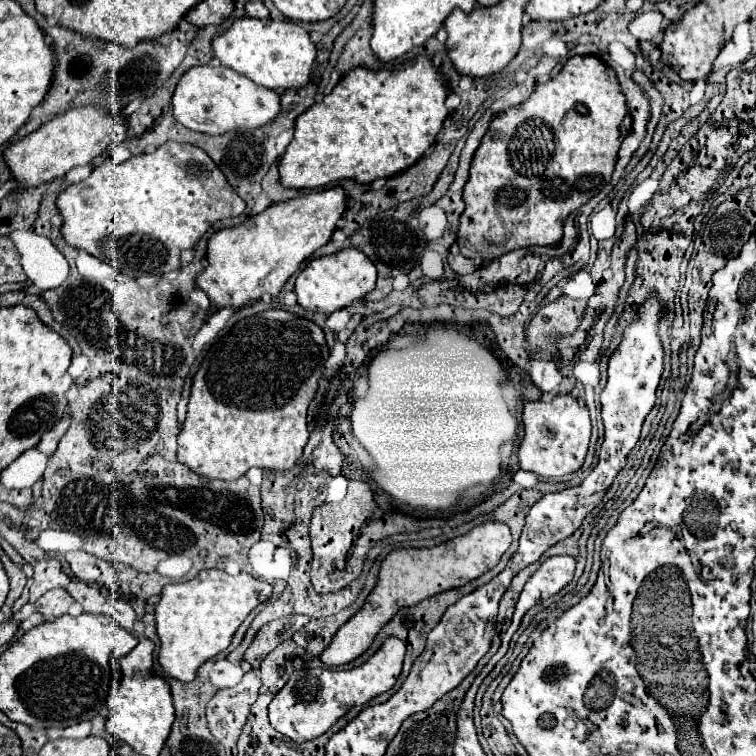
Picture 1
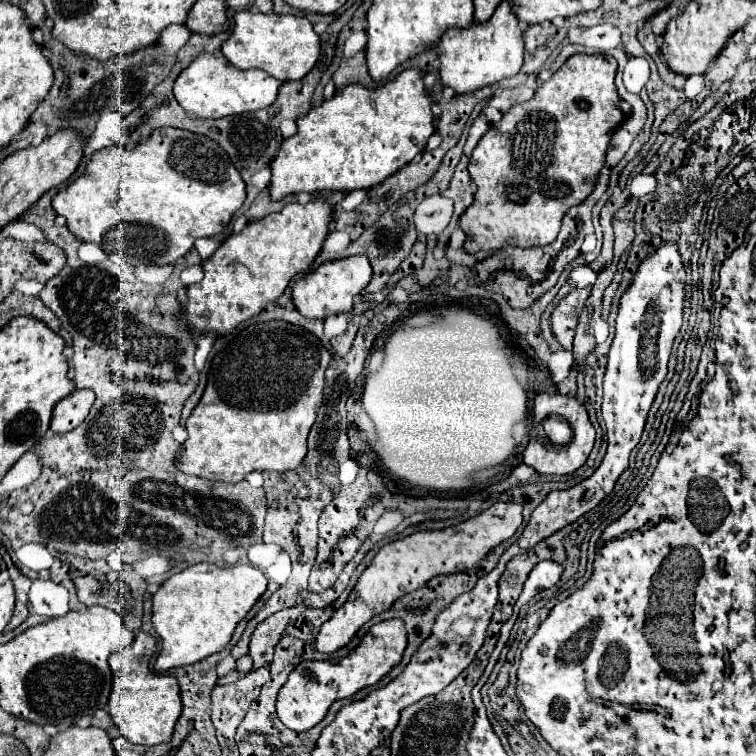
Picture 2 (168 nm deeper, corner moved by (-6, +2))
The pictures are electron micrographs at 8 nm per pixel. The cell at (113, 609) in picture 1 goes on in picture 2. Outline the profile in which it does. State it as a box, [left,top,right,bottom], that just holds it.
[108,630,181,746]

